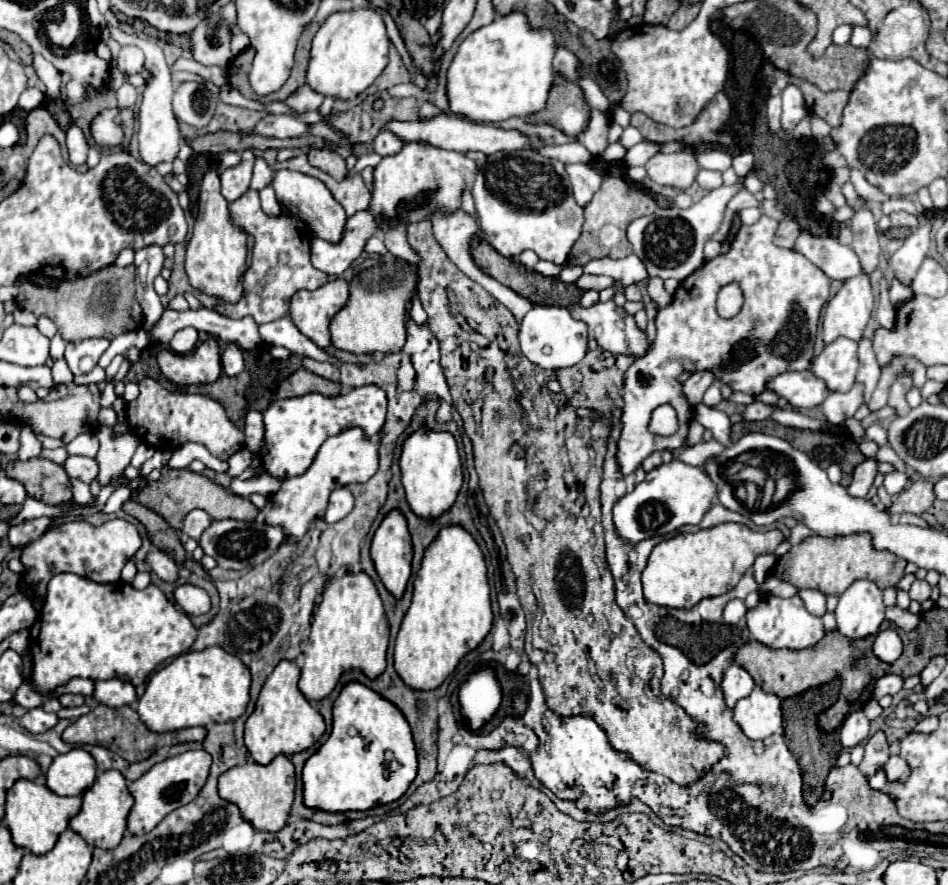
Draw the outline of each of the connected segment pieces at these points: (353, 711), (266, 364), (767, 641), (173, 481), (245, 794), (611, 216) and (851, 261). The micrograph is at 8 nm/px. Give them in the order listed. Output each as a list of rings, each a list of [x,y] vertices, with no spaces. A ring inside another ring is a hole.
[[[348,683],[334,701],[332,721],[328,741],[304,765],[304,805],[328,813],[342,813],[368,811],[382,803],[398,801],[414,781],[418,767],[412,733],[404,715],[366,685]],[[348,727],[354,727],[358,735],[350,737]],[[386,751],[392,751],[390,761],[386,761]]]
[[[260,347],[260,349],[252,349],[252,353],[246,353],[244,355],[246,363],[252,363],[250,369],[252,369],[252,375],[250,375],[250,369],[244,369],[240,375],[236,377],[228,377],[222,373],[222,383],[210,383],[210,385],[204,385],[204,395],[216,399],[222,403],[222,407],[226,409],[228,417],[232,423],[236,423],[238,427],[244,427],[244,415],[252,409],[252,411],[266,411],[268,405],[274,401],[274,395],[278,391],[278,385],[288,377],[292,375],[292,359],[288,361],[278,361],[270,355],[270,351],[266,347]]]
[[[774,595],[762,597],[756,607],[748,609],[746,625],[748,625],[748,631],[752,633],[752,637],[756,641],[760,641],[762,645],[770,647],[770,649],[782,649],[782,647],[786,647],[786,649],[806,649],[806,647],[816,645],[826,633],[824,627],[822,627],[822,619],[810,615],[804,609],[804,603],[798,595],[788,597],[788,599],[774,597]]]
[[[164,469],[162,477],[154,483],[148,483],[146,489],[136,497],[142,505],[146,505],[148,509],[160,513],[176,531],[182,529],[184,517],[192,511],[192,509],[204,509],[208,511],[208,515],[212,515],[212,519],[240,519],[240,521],[254,521],[258,515],[256,505],[246,499],[246,497],[238,497],[234,493],[230,493],[228,489],[220,487],[218,483],[210,481],[206,475],[194,473],[190,469]]]
[[[278,755],[270,765],[258,765],[254,761],[248,761],[244,765],[236,765],[230,771],[222,773],[218,779],[218,793],[224,801],[234,803],[240,809],[240,815],[258,831],[266,833],[278,833],[290,815],[290,807],[294,801],[294,789],[296,789],[296,777],[294,777],[294,765],[288,757]]]
[[[606,177],[602,181],[602,187],[596,191],[596,195],[592,197],[592,201],[584,207],[584,229],[580,239],[574,243],[572,251],[570,251],[570,259],[576,259],[580,255],[588,255],[592,259],[600,259],[600,257],[626,257],[632,253],[632,245],[626,237],[626,229],[628,225],[642,217],[642,215],[650,215],[656,211],[656,201],[644,193],[638,187],[632,187],[628,181],[624,181],[622,177]]]
[[[802,231],[794,245],[794,251],[802,253],[808,261],[820,267],[830,279],[846,281],[862,271],[858,255],[830,235],[816,237],[810,231]]]

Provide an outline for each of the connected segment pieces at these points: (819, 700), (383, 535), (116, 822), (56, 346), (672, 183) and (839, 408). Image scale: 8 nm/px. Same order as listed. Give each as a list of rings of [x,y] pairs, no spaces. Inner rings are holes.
[[[832,679],[830,683],[824,683],[820,687],[808,689],[796,697],[788,697],[782,701],[782,715],[784,715],[784,737],[788,739],[788,749],[796,757],[800,769],[802,769],[802,779],[804,779],[804,801],[808,805],[814,805],[822,793],[824,793],[824,781],[828,777],[830,767],[834,767],[834,757],[828,751],[822,751],[822,741],[820,741],[820,731],[816,725],[816,717],[824,707],[830,707],[840,693],[840,679]]]
[[[390,511],[376,529],[370,549],[376,573],[392,597],[402,599],[412,575],[412,541],[406,519],[400,511]]]
[[[104,771],[96,777],[94,785],[84,791],[82,795],[82,809],[80,813],[70,819],[70,829],[76,831],[78,835],[84,837],[84,841],[92,847],[100,847],[100,849],[114,849],[120,845],[122,835],[126,831],[126,819],[128,813],[134,805],[134,797],[130,795],[128,787],[126,787],[126,779],[122,777],[120,771]]]
[[[56,333],[56,335],[52,337],[50,357],[52,357],[52,359],[62,359],[62,355],[64,355],[64,347],[66,347],[66,341],[60,337],[60,333]]]
[[[676,151],[676,153],[656,153],[648,163],[648,177],[660,185],[686,189],[692,185],[698,173],[698,163],[692,153]]]
[[[854,383],[854,387],[848,393],[830,393],[824,403],[822,403],[822,411],[826,415],[826,419],[830,423],[842,423],[846,417],[852,417],[856,413],[856,409],[864,403],[862,401],[862,385]]]

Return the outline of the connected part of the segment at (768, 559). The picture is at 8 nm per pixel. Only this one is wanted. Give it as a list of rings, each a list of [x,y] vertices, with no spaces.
[[[760,555],[756,561],[754,561],[754,579],[758,585],[764,585],[764,581],[768,579],[770,571],[774,569],[776,565],[776,555]]]

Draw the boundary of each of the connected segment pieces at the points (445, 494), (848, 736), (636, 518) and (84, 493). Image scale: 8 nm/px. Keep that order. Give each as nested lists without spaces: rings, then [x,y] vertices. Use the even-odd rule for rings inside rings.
[[[416,431],[412,433],[402,447],[400,457],[402,485],[406,489],[406,501],[412,513],[428,523],[442,517],[456,501],[456,495],[462,487],[462,465],[458,455],[458,445],[450,433],[436,431]]]
[[[854,711],[850,713],[842,727],[840,727],[840,741],[842,741],[842,747],[850,749],[858,743],[862,743],[866,737],[868,737],[868,731],[870,731],[870,721],[868,717],[862,713],[862,711]]]
[[[674,459],[648,471],[646,479],[638,483],[632,493],[626,493],[614,503],[614,527],[620,539],[636,545],[642,539],[666,535],[682,525],[698,525],[704,513],[710,509],[714,497],[716,485],[700,467],[692,467]]]
[[[72,479],[72,493],[74,493],[74,501],[78,501],[82,505],[92,505],[92,507],[96,505],[96,497],[92,495],[90,487],[84,481]]]

